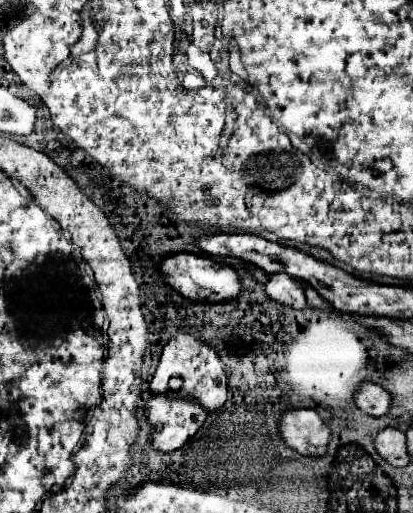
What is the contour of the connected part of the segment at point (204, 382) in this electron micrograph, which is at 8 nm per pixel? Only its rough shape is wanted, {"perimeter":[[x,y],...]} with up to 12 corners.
{"perimeter":[[185,333],[165,345],[151,395],[175,393],[223,407],[217,351]]}

